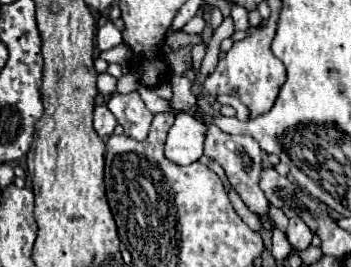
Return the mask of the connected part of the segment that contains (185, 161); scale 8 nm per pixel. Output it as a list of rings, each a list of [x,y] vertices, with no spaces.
[[[185,113],[175,117],[165,141],[165,157],[177,165],[191,165],[203,155],[203,141],[207,127]]]

